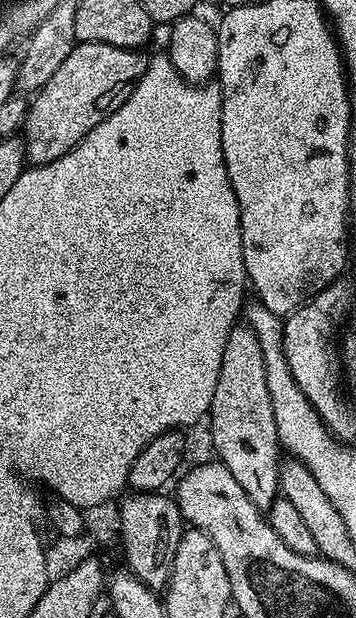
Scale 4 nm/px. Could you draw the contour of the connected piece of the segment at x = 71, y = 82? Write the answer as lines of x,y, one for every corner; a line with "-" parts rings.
100,42
75,43
60,70
30,100
24,125
27,161
34,166
47,164
71,152
100,122
124,106
144,74
147,59
147,53
136,48

